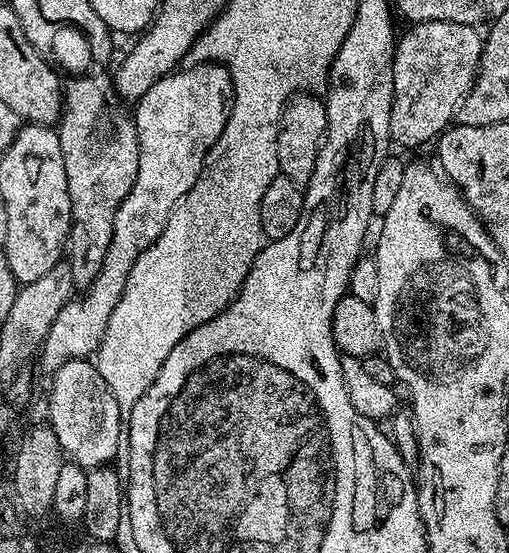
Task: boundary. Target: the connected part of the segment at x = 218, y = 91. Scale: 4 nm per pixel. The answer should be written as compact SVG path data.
M196 61L193 67L177 69L150 85L141 99L135 100L134 122L138 137L138 177L134 189L114 213L114 231L106 261L98 277L83 288L81 299L72 299L53 314L53 324L39 348L38 360L45 373L51 373L71 359L89 358L100 348L110 313L126 289L130 269L143 251L154 243L170 221L172 210L198 181L208 151L218 141L228 123L232 102L232 78L227 66L215 61Z

